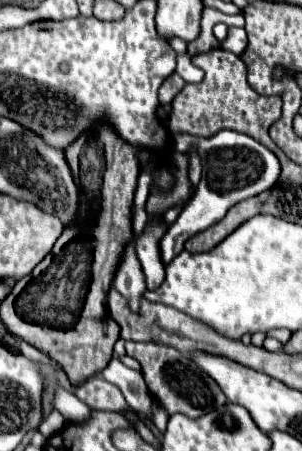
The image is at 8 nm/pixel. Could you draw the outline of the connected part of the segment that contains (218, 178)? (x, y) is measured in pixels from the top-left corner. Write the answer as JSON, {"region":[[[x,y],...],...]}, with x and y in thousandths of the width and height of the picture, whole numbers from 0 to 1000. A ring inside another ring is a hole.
{"region":[[[725,290],[719,299],[699,304],[573,295],[566,322],[579,335],[619,335],[619,326],[659,326],[659,348],[672,353],[672,384],[639,441],[619,450],[619,459],[606,459],[586,490],[566,503],[553,503],[546,521],[526,534],[540,588],[560,588],[606,557],[606,539],[626,525],[719,494],[758,468],[758,459],[904,415],[924,397],[924,375],[930,375],[917,348],[877,322],[785,290]]]}

